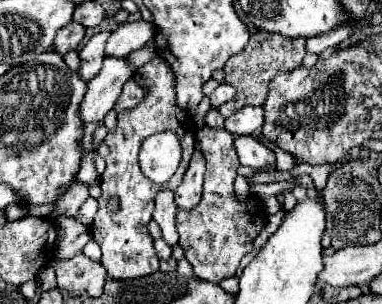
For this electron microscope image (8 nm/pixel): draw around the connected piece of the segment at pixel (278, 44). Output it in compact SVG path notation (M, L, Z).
M255 31L251 35L249 43L245 45L245 49L241 53L233 55L233 59L229 59L223 67L225 83L229 83L237 89L237 95L233 99L239 105L237 109L241 109L245 105L261 105L267 99L269 81L283 71L293 71L293 69L301 67L305 53L307 53L305 39L289 39L289 37L277 35L277 33Z

